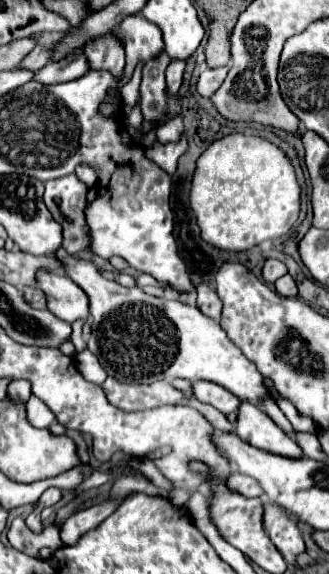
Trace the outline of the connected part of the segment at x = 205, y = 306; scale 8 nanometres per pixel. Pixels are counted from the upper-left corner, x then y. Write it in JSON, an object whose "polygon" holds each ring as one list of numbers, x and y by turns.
{"polygon":[[201,283,197,287,197,307,201,309,201,313,211,317,213,321,219,321,219,317,221,317,221,301,219,301,215,289,209,287,207,283]]}

